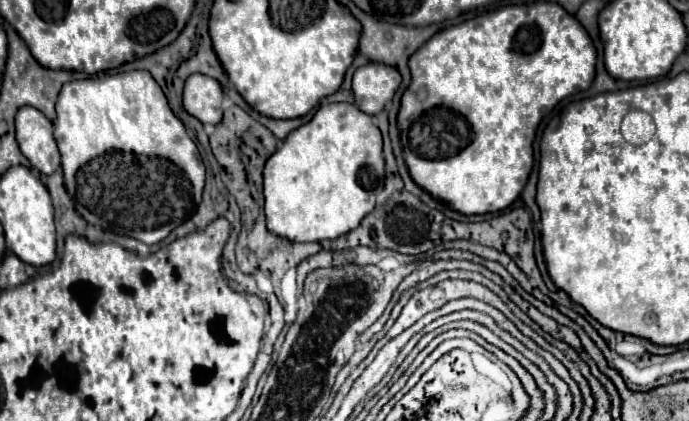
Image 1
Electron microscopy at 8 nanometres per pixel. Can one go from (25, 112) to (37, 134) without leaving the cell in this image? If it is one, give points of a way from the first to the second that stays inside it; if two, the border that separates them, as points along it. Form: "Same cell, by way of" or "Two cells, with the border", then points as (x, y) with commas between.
Same cell, by way of (35, 121)

